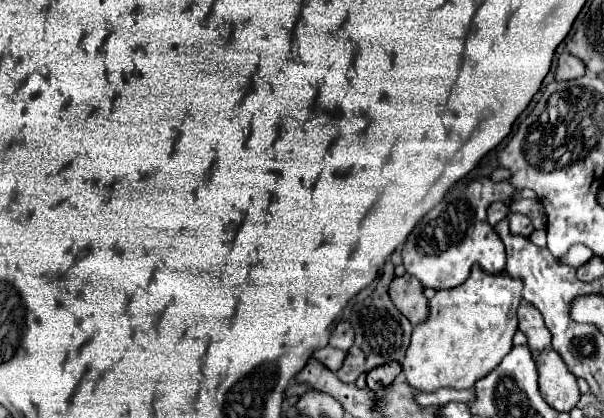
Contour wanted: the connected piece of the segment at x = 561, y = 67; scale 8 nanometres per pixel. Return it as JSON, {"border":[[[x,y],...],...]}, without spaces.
{"border":[[[563,53],[559,57],[559,63],[557,63],[557,75],[555,75],[555,79],[557,81],[577,79],[577,77],[583,77],[585,71],[587,71],[587,67],[585,67],[585,63],[581,59],[577,59],[571,53]]]}

